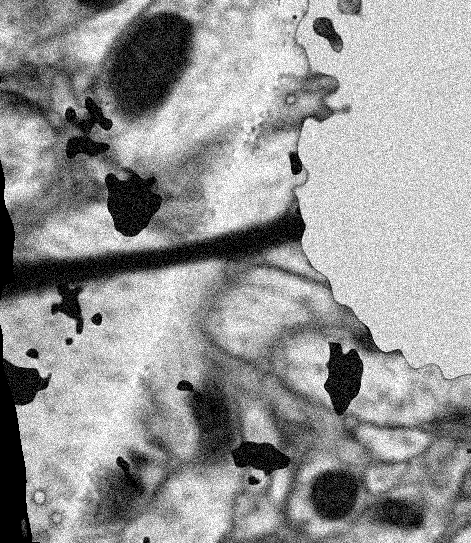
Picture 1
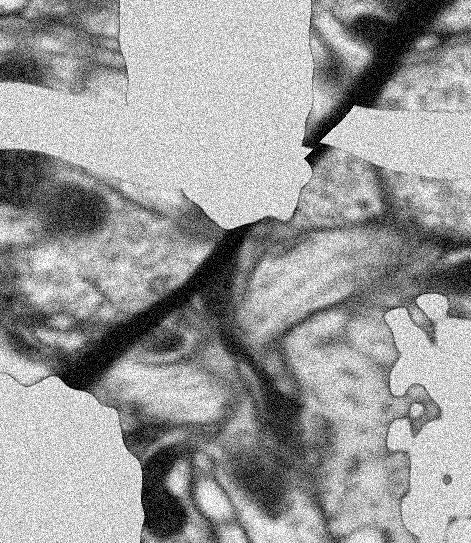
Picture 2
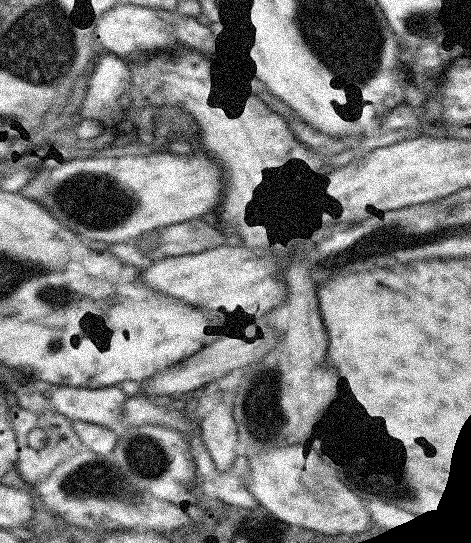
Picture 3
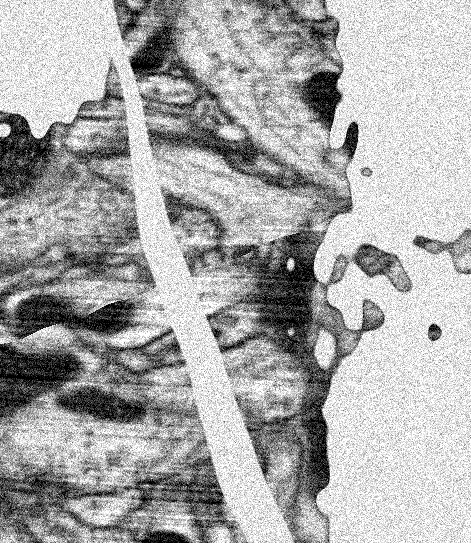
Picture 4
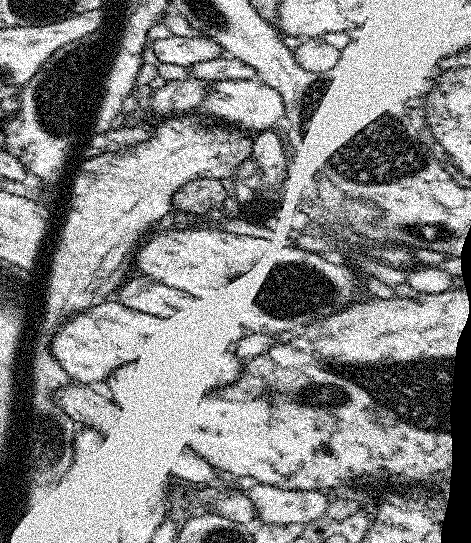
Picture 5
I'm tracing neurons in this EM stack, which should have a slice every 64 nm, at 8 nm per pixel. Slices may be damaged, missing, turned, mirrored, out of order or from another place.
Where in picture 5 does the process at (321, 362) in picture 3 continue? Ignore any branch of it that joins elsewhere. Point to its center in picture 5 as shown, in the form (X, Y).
(86, 222)

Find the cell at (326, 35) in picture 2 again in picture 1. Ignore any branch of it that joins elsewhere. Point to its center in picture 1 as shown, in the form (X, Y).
(87, 44)

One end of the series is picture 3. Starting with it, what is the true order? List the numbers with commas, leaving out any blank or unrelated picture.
3, 5, 1, 4, 2

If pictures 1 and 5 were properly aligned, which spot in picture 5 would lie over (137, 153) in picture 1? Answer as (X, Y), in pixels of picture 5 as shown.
(55, 160)

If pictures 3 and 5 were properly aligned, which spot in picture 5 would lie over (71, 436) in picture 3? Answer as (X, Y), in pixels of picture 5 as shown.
(301, 539)

